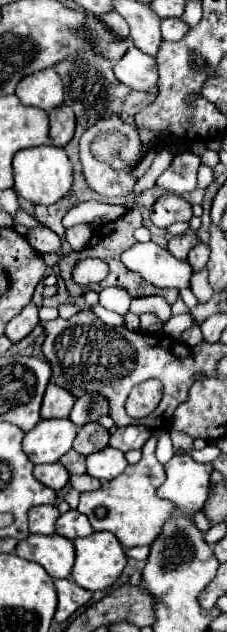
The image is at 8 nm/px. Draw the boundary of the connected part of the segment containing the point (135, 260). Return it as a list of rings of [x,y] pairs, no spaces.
[[[144,242],[144,244],[134,244],[122,254],[122,262],[130,272],[136,272],[142,276],[144,282],[156,286],[156,288],[188,288],[190,286],[190,276],[192,268],[188,268],[186,260],[174,258],[166,248],[160,248],[156,242]]]

